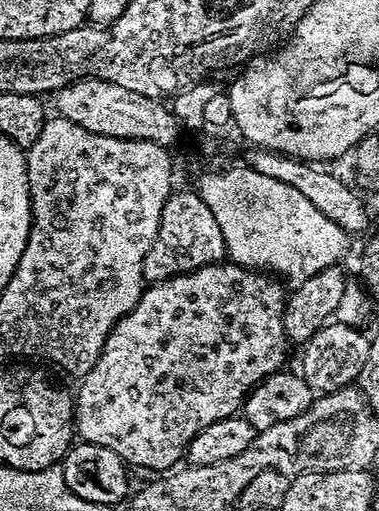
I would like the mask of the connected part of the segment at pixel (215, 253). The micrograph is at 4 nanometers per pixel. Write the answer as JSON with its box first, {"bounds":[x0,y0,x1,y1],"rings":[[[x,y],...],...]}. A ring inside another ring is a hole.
{"bounds":[142,190,225,284],"rings":[[[174,190],[166,198],[166,206],[162,206],[162,218],[158,222],[158,234],[146,250],[146,258],[142,262],[142,274],[148,284],[160,284],[184,272],[193,272],[207,264],[218,264],[225,259],[224,239],[214,214],[210,214],[210,206],[202,202],[199,191],[180,192]]]}

